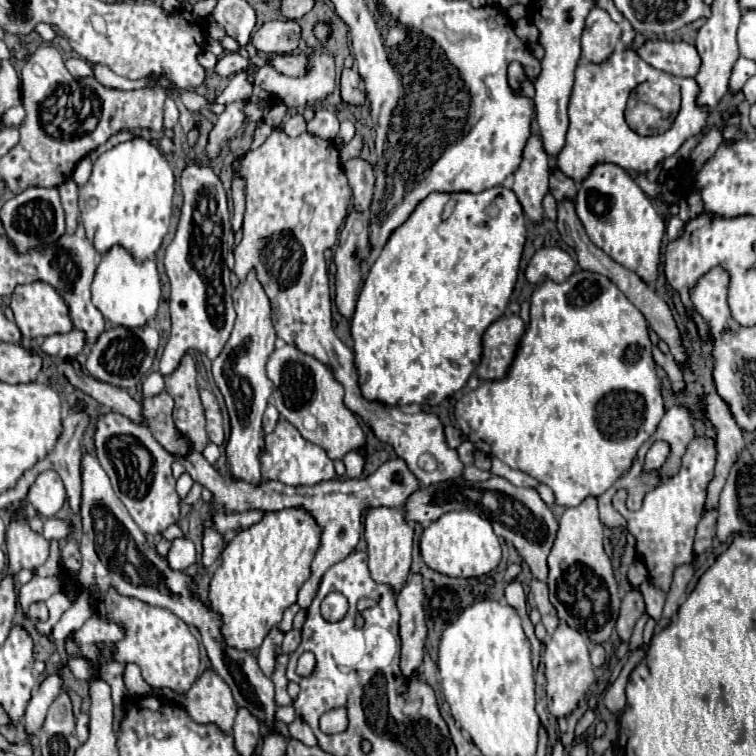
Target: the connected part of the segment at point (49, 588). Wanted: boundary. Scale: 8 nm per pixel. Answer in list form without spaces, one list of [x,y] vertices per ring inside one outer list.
[[[36,574],[28,584],[24,584],[24,586],[20,588],[18,600],[20,600],[22,610],[26,612],[30,604],[34,604],[34,602],[42,602],[42,600],[48,600],[54,592],[60,590],[62,584],[64,584],[64,578],[60,578],[60,576],[42,578],[42,576]]]

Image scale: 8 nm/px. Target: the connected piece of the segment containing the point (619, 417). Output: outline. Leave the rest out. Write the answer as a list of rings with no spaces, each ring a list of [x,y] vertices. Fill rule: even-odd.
[[[578,270],[562,284],[546,280],[544,284],[540,284],[532,292],[532,298],[530,298],[530,324],[528,324],[528,330],[524,332],[524,336],[520,338],[516,356],[512,360],[506,376],[502,380],[480,380],[476,390],[470,390],[468,394],[464,394],[456,402],[454,418],[460,424],[462,434],[470,442],[476,442],[476,450],[484,452],[486,456],[496,456],[502,462],[506,462],[510,468],[522,470],[528,476],[536,478],[540,484],[550,486],[558,506],[574,508],[578,504],[582,504],[588,496],[604,494],[632,466],[632,460],[634,460],[638,448],[650,438],[650,434],[654,434],[658,422],[664,416],[664,400],[662,400],[662,394],[660,394],[660,380],[656,376],[656,366],[654,366],[650,350],[652,350],[652,342],[648,338],[646,318],[642,318],[642,312],[606,276],[586,272],[586,270]]]

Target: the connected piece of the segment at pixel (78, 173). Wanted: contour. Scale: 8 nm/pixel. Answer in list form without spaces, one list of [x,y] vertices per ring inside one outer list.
[[[86,156],[86,158],[82,158],[82,162],[78,162],[78,166],[76,166],[76,170],[74,170],[74,174],[72,174],[72,178],[74,178],[74,182],[76,184],[86,184],[88,182],[88,178],[90,178],[90,174],[92,174],[92,158],[90,156]]]

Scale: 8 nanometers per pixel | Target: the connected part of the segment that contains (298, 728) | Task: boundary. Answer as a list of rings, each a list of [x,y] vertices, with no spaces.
[[[296,718],[294,724],[288,726],[288,732],[290,732],[292,738],[304,742],[306,746],[316,746],[318,744],[318,740],[314,738],[314,732],[310,730],[310,726],[306,726],[306,722],[302,718]]]

